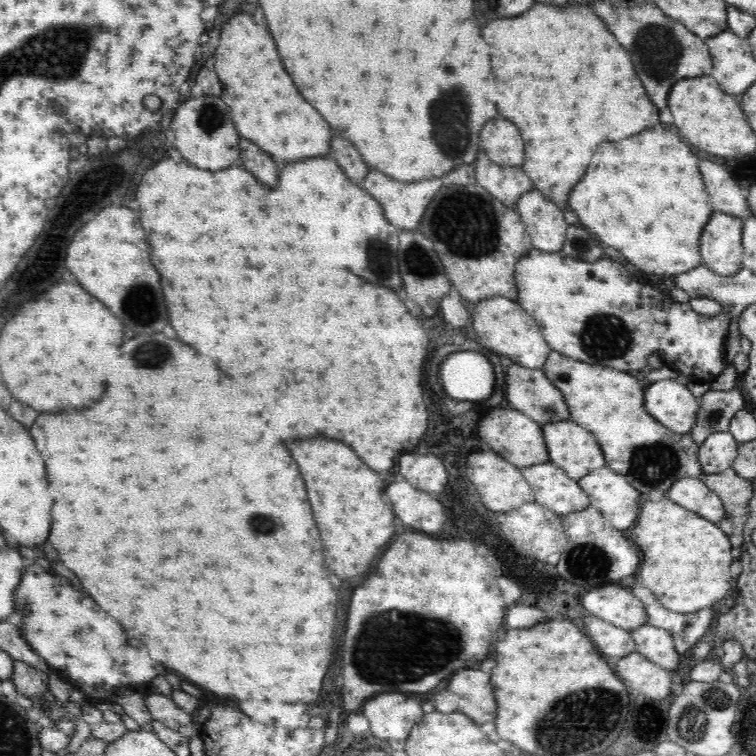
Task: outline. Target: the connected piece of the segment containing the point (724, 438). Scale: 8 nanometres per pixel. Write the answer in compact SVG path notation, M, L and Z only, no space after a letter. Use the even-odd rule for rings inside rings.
M713 432L699 445L697 452L699 466L705 474L722 472L733 466L734 457L738 454L738 442L733 434Z

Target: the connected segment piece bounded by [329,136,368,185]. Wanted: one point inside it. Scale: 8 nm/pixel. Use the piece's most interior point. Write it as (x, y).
(347, 156)

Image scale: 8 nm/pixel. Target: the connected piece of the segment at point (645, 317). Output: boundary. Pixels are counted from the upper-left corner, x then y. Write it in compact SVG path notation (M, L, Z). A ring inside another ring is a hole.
M532 247L517 260L514 267L514 278L516 301L528 314L534 317L548 347L555 352L560 352L566 357L579 360L586 364L596 364L628 372L644 369L644 367L647 366L646 360L648 360L650 354L660 354L660 357L664 358L666 362L672 362L672 370L679 371L683 380L697 379L702 382L713 381L718 375L721 375L727 367L728 360L725 358L725 350L726 341L728 340L729 324L731 323L732 317L727 316L723 311L716 316L710 317L705 317L703 314L694 312L694 309L690 306L689 302L682 303L674 301L672 297L666 295L666 293L661 289L658 289L658 287L652 287L652 285L640 283L636 274L630 273L622 263L612 261L612 259L603 252L600 253L600 256L598 256L594 261L583 261L576 260L574 257L566 256L561 251L546 252L542 251L542 249Z

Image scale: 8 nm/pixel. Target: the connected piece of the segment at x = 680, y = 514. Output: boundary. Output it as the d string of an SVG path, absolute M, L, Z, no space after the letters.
M668 498L652 502L642 502L638 511L638 518L630 536L636 542L637 548L642 550L644 558L639 561L636 574L642 578L643 585L648 587L662 603L662 606L679 613L693 613L697 609L714 608L732 586L730 565L733 563L728 535L716 524L706 520L706 517L690 511Z

